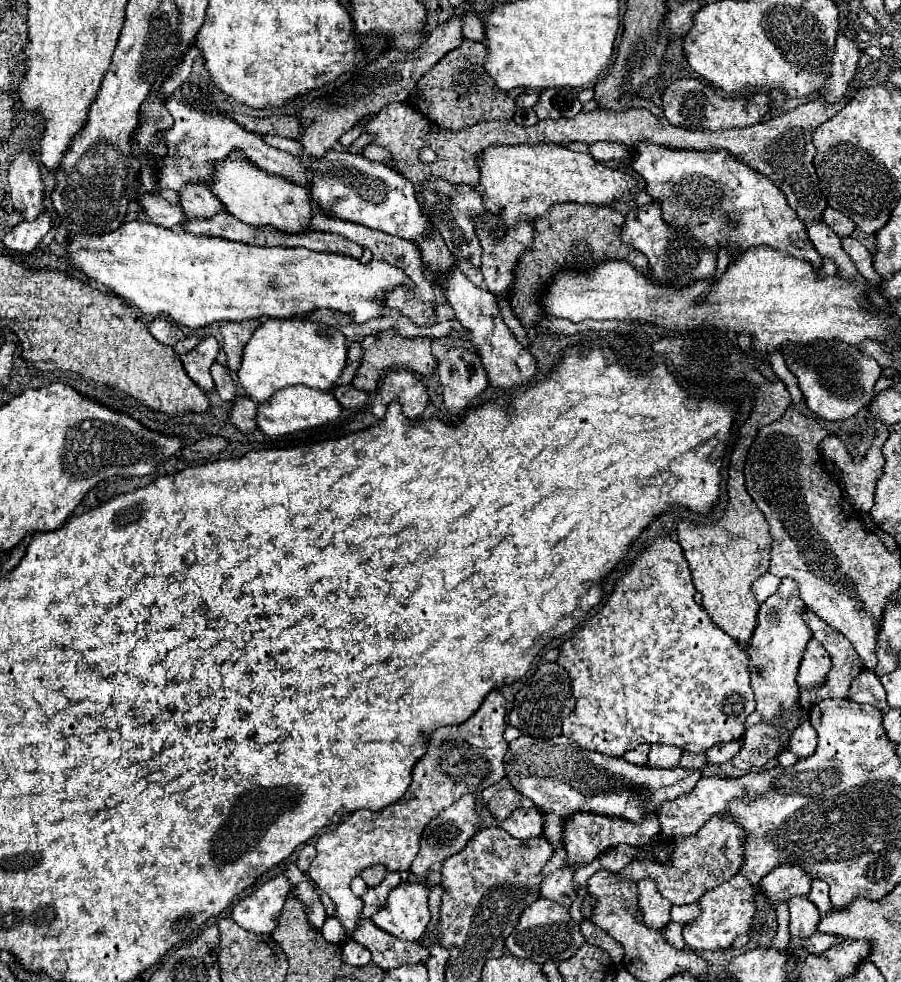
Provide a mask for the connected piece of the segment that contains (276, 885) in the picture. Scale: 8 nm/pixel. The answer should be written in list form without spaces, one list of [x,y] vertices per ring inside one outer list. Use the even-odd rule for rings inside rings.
[[[278,875],[238,901],[238,905],[232,909],[232,919],[248,931],[272,933],[278,925],[280,909],[286,901],[288,891],[288,879],[284,875]]]

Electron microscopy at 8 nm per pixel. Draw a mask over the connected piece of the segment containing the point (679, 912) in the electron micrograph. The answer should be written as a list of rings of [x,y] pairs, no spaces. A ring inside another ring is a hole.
[[[698,901],[696,903],[686,903],[686,905],[674,905],[672,907],[672,921],[676,923],[690,923],[698,917]]]

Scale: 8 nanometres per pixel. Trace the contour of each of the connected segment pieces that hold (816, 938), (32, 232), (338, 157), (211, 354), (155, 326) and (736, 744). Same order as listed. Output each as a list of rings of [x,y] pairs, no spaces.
[[[814,933],[810,935],[806,941],[804,941],[804,949],[808,949],[810,953],[814,955],[820,955],[822,951],[826,951],[828,947],[840,943],[840,941],[846,941],[846,939],[840,939],[840,937],[832,937],[832,935],[826,935],[826,933]]]
[[[42,213],[38,219],[34,221],[22,221],[18,223],[12,231],[8,231],[2,237],[2,243],[6,249],[16,251],[16,253],[30,253],[40,241],[42,237],[50,231],[50,215]]]
[[[328,151],[318,159],[314,169],[310,197],[316,207],[330,211],[336,219],[362,223],[364,227],[378,229],[402,239],[418,239],[424,237],[432,225],[422,215],[418,201],[414,201],[414,193],[414,185],[406,177],[398,175],[394,169],[382,163],[372,163],[362,155],[348,151]]]
[[[214,337],[202,339],[190,353],[180,355],[180,361],[190,375],[190,379],[204,391],[210,391],[214,387],[210,367],[218,357],[218,341]]]
[[[156,319],[148,325],[150,333],[162,343],[162,345],[170,345],[174,347],[178,341],[186,339],[186,333],[180,325],[176,325],[174,321],[168,321],[168,319]]]
[[[730,741],[730,743],[714,745],[712,749],[706,751],[706,757],[708,757],[708,763],[726,763],[734,755],[738,755],[740,749],[742,749],[742,741]]]

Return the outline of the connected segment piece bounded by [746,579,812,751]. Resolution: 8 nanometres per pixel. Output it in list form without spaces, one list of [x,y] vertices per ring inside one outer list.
[[[782,579],[780,587],[774,595],[770,595],[758,611],[758,627],[752,635],[752,647],[748,647],[750,655],[750,677],[752,677],[752,689],[756,695],[756,711],[762,715],[762,721],[774,723],[776,717],[782,719],[782,731],[780,731],[780,749],[788,749],[788,739],[792,731],[798,727],[800,719],[806,715],[806,711],[798,703],[798,667],[802,653],[806,649],[806,643],[812,639],[810,629],[806,627],[802,619],[804,601],[800,599],[798,585],[790,579]]]

